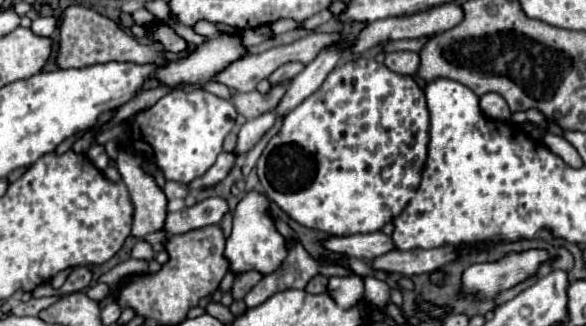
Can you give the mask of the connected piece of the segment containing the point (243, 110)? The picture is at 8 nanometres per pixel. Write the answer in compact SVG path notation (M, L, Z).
M286 84L274 86L268 94L260 94L256 90L248 94L232 94L230 102L236 106L238 114L252 120L252 118L258 118L260 114L274 110L274 106L278 106L278 102L282 100L282 94L286 94Z

